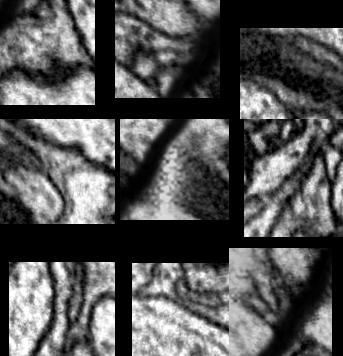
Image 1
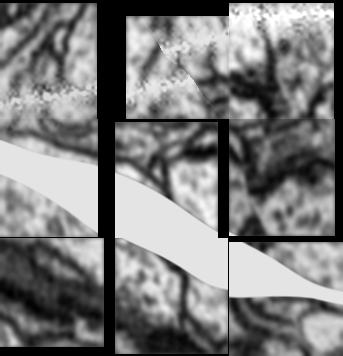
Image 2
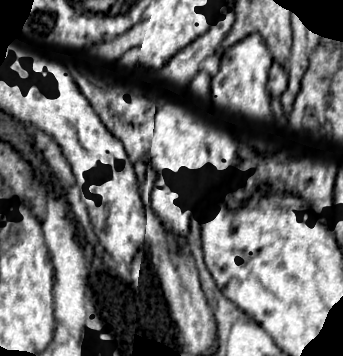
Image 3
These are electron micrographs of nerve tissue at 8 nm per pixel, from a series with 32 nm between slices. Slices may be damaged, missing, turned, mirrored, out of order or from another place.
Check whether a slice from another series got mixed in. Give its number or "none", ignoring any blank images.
none

